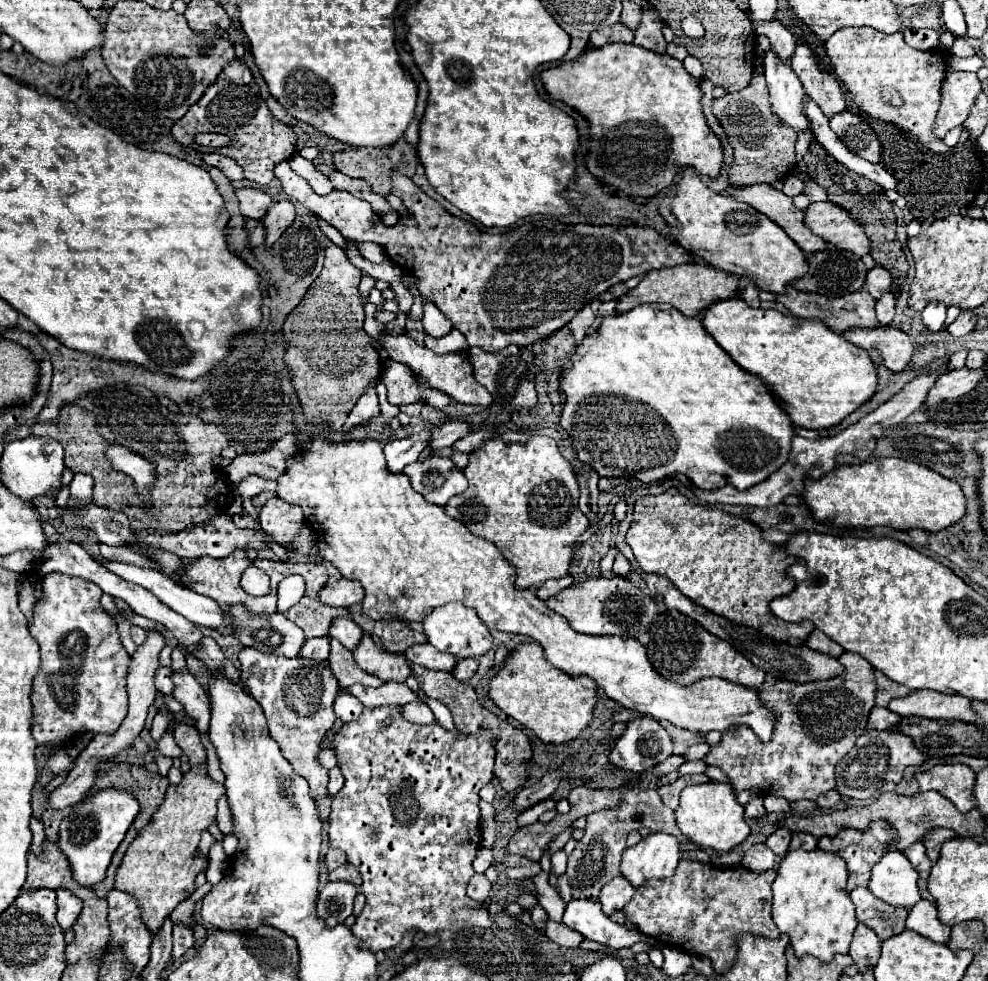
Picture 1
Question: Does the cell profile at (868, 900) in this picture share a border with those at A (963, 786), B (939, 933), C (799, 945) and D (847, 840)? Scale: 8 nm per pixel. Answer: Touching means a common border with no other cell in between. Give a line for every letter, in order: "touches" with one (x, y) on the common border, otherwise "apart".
A: apart
B: touches (906, 918)
C: touches (854, 907)
D: touches (857, 887)

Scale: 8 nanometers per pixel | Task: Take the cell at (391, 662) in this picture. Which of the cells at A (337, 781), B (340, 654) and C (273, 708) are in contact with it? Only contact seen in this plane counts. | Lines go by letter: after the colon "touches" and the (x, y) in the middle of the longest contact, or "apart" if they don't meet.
A: apart
B: touches (364, 670)
C: apart

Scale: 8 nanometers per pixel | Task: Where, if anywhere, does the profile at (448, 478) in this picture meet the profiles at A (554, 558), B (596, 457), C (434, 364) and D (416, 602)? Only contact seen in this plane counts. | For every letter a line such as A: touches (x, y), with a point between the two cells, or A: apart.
A: touches (463, 491)
B: apart
C: apart
D: touches (419, 493)

